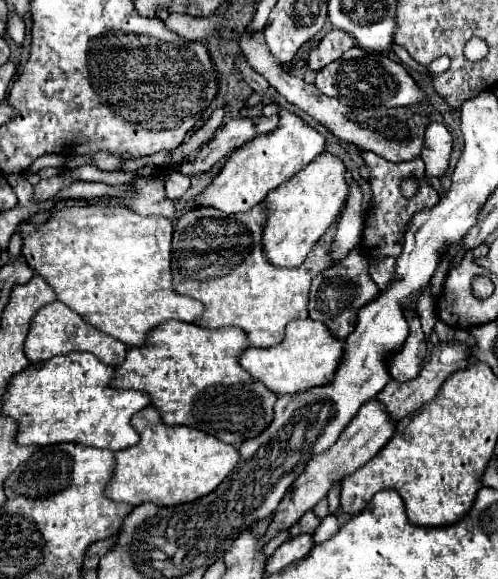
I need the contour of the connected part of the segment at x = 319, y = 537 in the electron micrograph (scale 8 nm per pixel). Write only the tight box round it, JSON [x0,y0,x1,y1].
[312,515,338,543]

